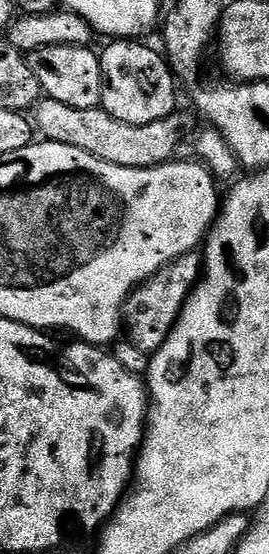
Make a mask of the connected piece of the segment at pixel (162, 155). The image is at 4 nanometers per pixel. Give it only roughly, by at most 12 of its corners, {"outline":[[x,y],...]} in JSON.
{"outline":[[36,105],[43,139],[114,166],[169,163],[188,120],[128,125],[103,107]]}

